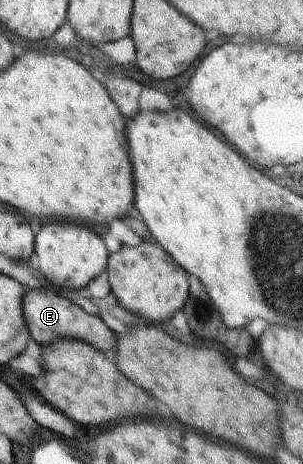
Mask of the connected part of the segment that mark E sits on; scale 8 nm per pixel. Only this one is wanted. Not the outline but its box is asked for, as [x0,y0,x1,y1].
[23,290,117,360]

